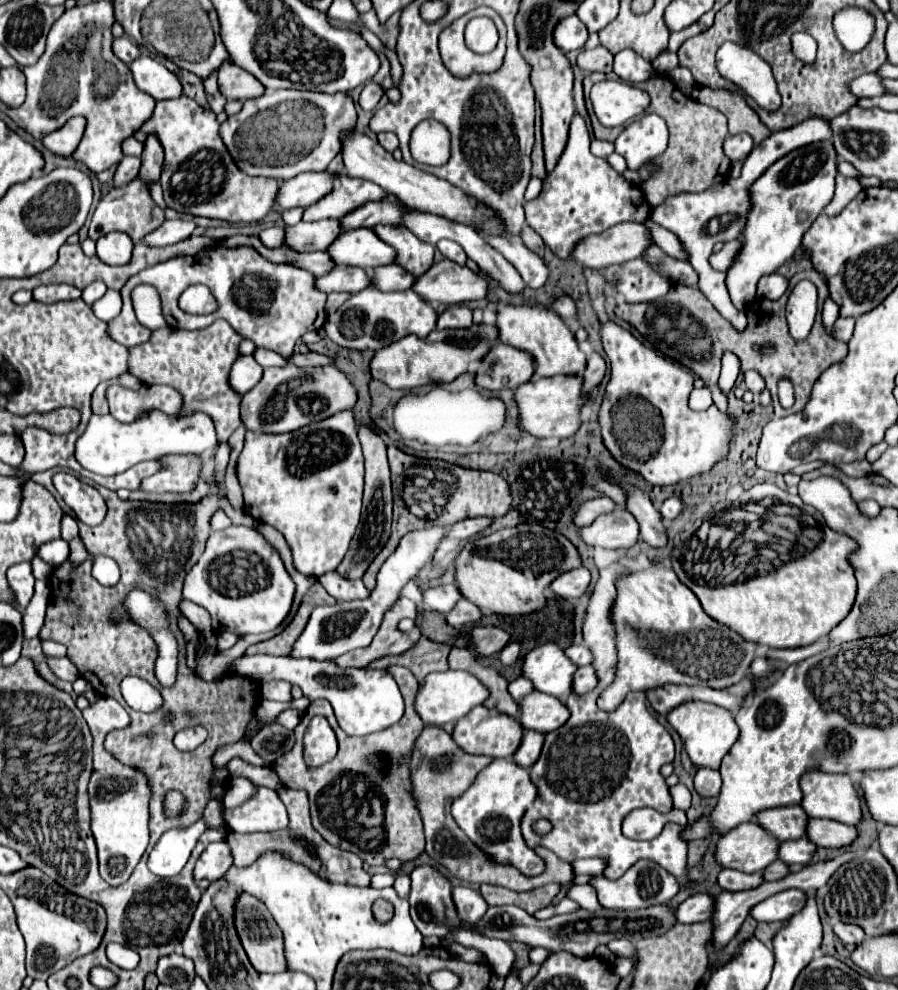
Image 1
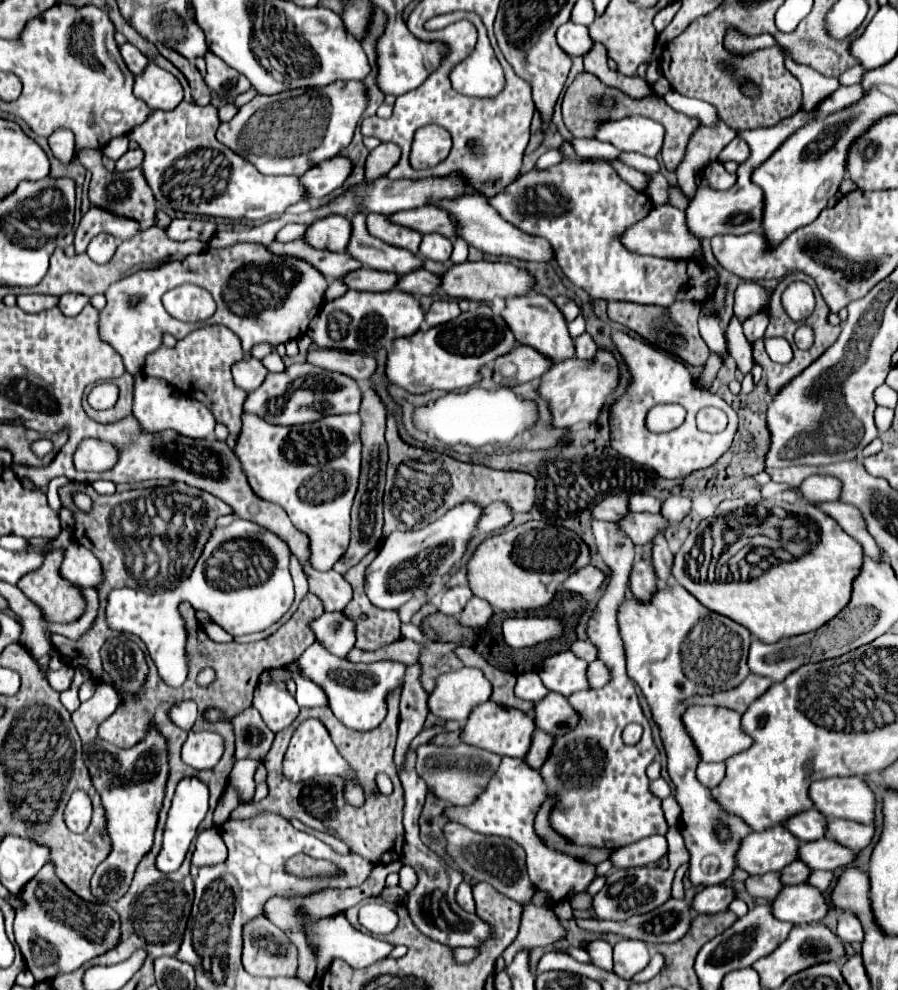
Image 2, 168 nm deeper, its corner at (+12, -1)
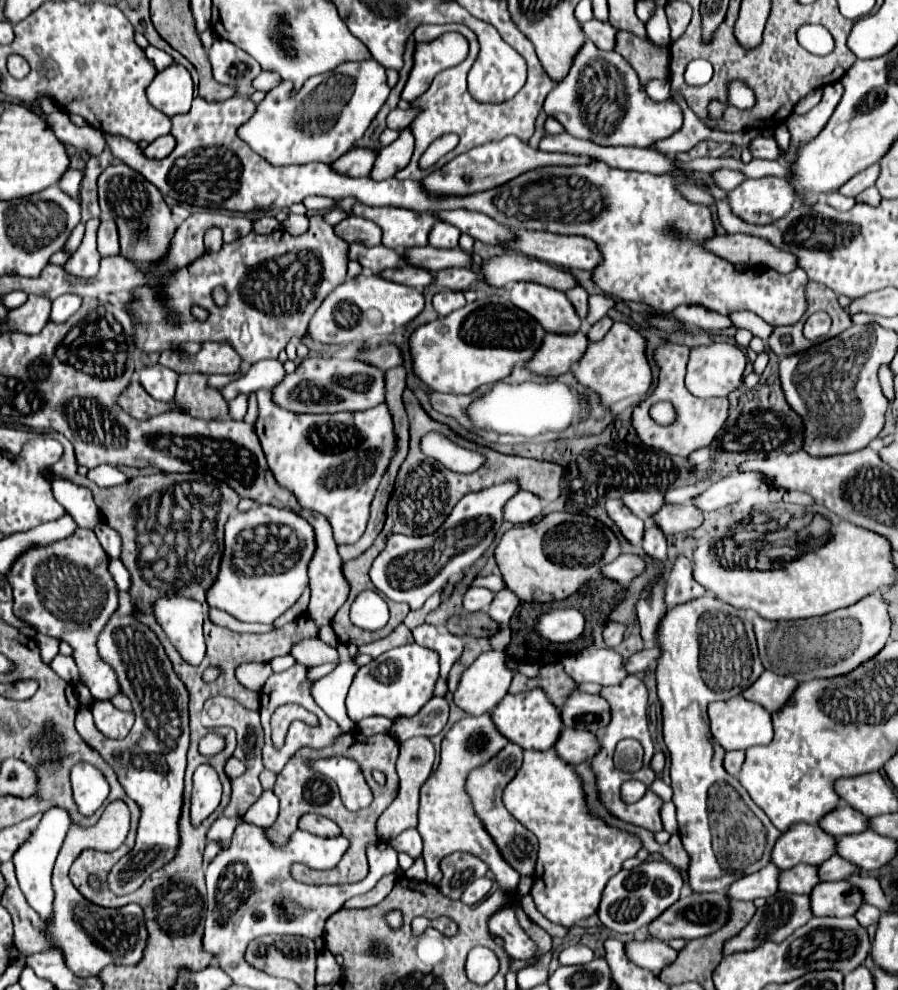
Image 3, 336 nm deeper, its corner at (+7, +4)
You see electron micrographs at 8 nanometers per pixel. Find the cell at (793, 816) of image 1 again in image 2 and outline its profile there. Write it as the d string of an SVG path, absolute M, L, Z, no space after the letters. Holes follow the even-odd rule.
M816 808L802 812L800 816L792 816L792 820L788 820L784 824L790 832L794 832L794 836L800 836L802 842L812 842L818 838L824 838L826 834L826 816L822 812L818 812Z

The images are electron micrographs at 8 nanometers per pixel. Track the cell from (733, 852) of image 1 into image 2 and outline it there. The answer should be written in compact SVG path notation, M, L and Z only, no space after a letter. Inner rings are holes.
M774 826L764 832L752 832L744 838L736 856L738 866L748 874L780 872L798 860L800 840L784 826Z

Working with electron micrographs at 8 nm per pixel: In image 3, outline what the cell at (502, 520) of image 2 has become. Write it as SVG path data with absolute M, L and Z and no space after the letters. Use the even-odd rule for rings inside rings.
M517 491L503 507L503 519L505 521L511 521L515 525L519 523L527 523L531 521L533 517L537 517L541 513L543 505L541 501L529 493L529 491Z

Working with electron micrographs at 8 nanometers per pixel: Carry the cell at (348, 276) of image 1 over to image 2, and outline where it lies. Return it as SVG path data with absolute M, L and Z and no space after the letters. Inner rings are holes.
M360 268L350 272L344 282L354 290L394 290L398 284L398 274L382 272L374 268Z

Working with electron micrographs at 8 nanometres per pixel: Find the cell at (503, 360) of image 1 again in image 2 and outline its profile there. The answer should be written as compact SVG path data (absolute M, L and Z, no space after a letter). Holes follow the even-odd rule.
M518 346L494 362L494 380L500 386L512 388L516 384L538 380L548 368L552 368L552 364L554 362L548 360L548 356L540 356L534 348Z

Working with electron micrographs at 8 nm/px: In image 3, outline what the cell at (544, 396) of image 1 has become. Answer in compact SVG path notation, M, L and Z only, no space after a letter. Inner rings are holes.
M615 323L599 343L591 343L571 371L577 383L599 395L603 407L611 407L629 395L645 395L651 387L651 367L645 359L645 339L625 323Z

